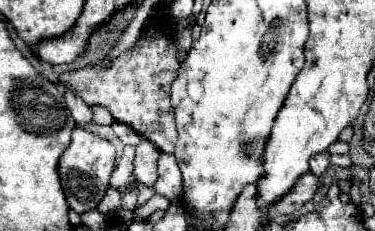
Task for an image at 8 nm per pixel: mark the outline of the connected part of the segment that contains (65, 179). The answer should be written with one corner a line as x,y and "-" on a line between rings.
73,128
71,144
63,152
59,162
59,176
71,210
75,210
77,214
95,210
109,188
109,178
113,168
115,168
115,146
93,132
87,132
83,128

